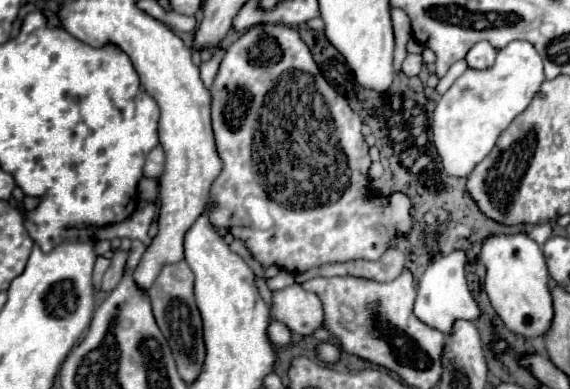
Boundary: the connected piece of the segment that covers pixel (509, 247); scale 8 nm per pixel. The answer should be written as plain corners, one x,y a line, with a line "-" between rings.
492,233
482,241
482,263
486,265
484,289
504,325
524,337
540,337
552,321
552,295
544,253
526,233

